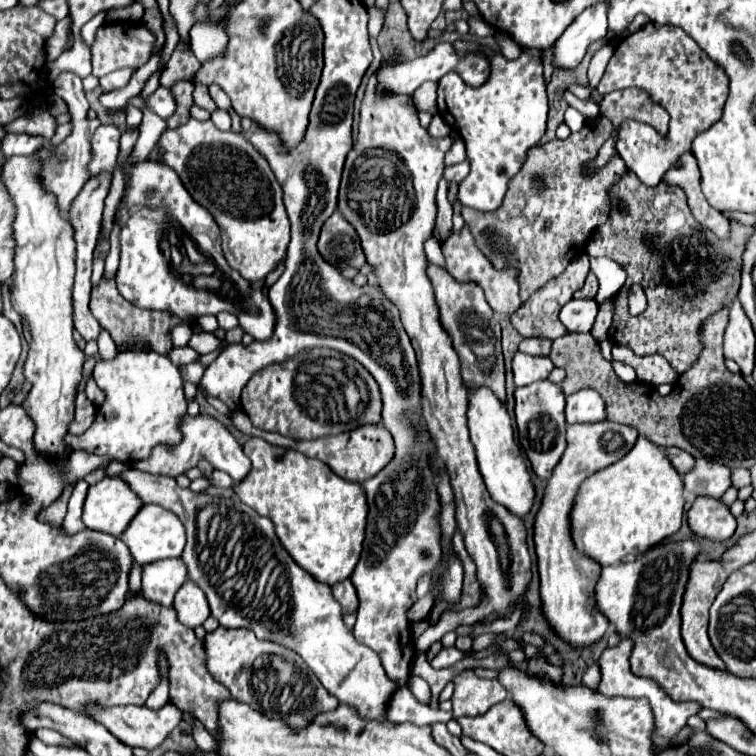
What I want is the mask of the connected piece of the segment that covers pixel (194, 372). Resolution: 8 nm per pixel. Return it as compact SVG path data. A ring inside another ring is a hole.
M190 363L179 367L183 382L192 382L199 384L206 367L199 363Z

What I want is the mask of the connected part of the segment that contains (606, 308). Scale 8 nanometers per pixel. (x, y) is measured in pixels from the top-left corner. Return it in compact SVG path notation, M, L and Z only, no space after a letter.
M614 298L608 299L600 305L600 313L598 313L591 334L598 340L606 340L608 338L608 330L610 330L614 316Z

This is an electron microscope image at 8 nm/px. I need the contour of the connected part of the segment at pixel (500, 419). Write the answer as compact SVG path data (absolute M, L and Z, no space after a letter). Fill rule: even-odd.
M478 388L468 396L468 428L470 428L470 440L476 448L480 474L486 482L492 500L508 508L514 516L524 518L534 504L536 490L530 480L522 447L512 430L510 416L490 388Z

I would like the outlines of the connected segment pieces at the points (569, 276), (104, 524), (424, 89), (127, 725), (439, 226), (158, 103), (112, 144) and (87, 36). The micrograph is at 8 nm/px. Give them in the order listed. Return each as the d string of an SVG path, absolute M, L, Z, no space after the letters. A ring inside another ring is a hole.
M582 254L578 260L574 260L556 280L550 280L544 288L540 288L536 294L530 296L528 302L524 302L514 314L512 314L512 324L514 328L524 336L524 338L530 338L530 336L538 336L538 338L548 338L548 340L556 340L560 336L566 336L568 330L564 328L564 324L558 320L558 312L560 308L572 300L574 292L584 284L586 280L586 274L590 270L590 260L586 254Z
M120 476L104 478L90 486L82 520L90 530L120 536L142 506L140 496Z
M424 82L418 88L418 92L412 96L420 110L436 112L436 88L438 88L438 82Z
M166 704L162 710L150 710L146 706L116 706L116 708L100 708L92 706L90 714L94 716L96 722L104 724L120 742L132 746L132 748L144 748L144 750L156 750L162 746L166 736L180 724L182 712L174 704Z
M440 180L438 184L438 218L436 218L436 238L442 244L448 234L452 234L452 204L448 202L448 180Z
M160 86L150 98L148 98L148 106L162 118L170 118L176 112L176 100L172 96L170 88Z
M104 124L96 130L92 138L92 152L94 152L94 158L90 162L92 176L96 176L102 170L114 172L118 158L118 140L120 140L120 130L116 126Z
M102 11L94 16L91 20L89 20L82 28L81 28L81 36L84 42L91 46L95 40L95 34L97 29L102 26L105 22L106 11Z

